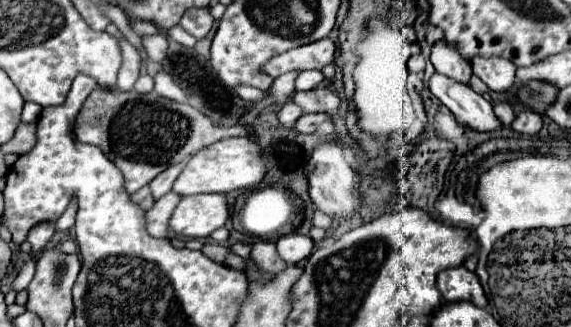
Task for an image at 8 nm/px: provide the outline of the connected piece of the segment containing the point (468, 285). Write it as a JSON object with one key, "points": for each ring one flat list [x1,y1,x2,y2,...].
{"points":[[464,265,444,269,436,277,436,287,444,301,472,301,478,307,486,307,486,295,478,281,478,275]]}

